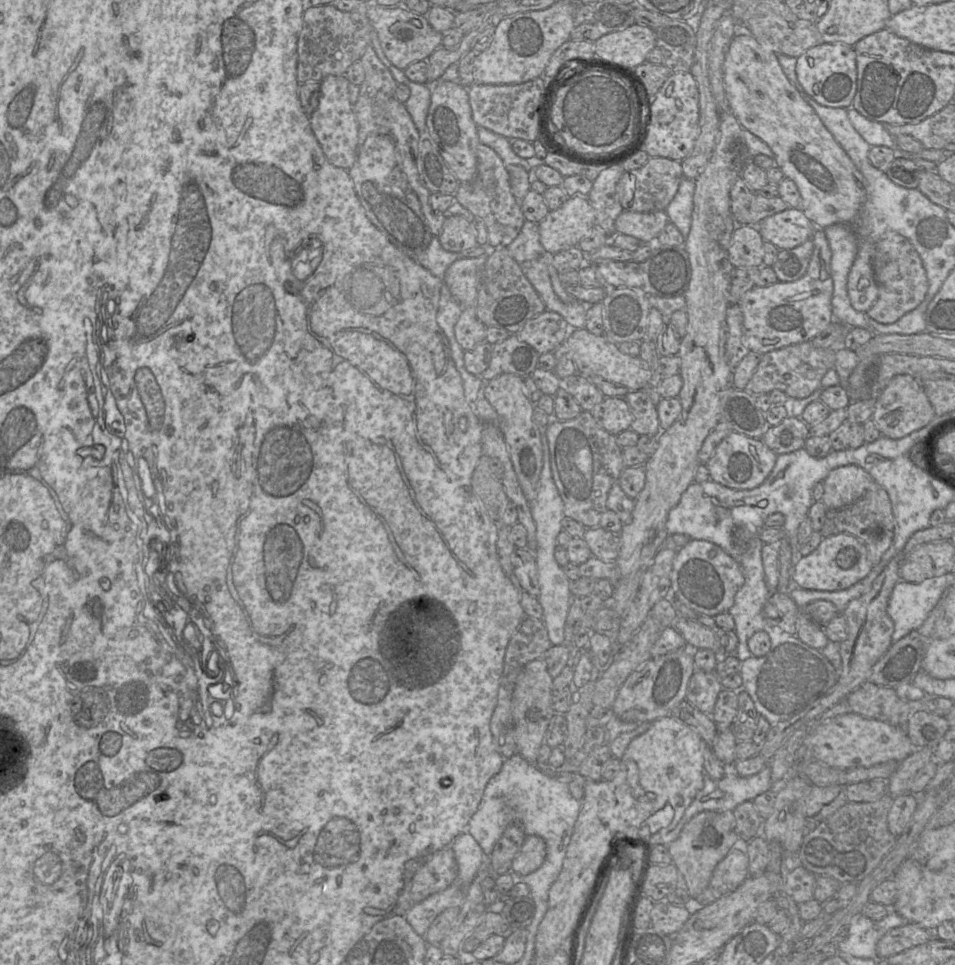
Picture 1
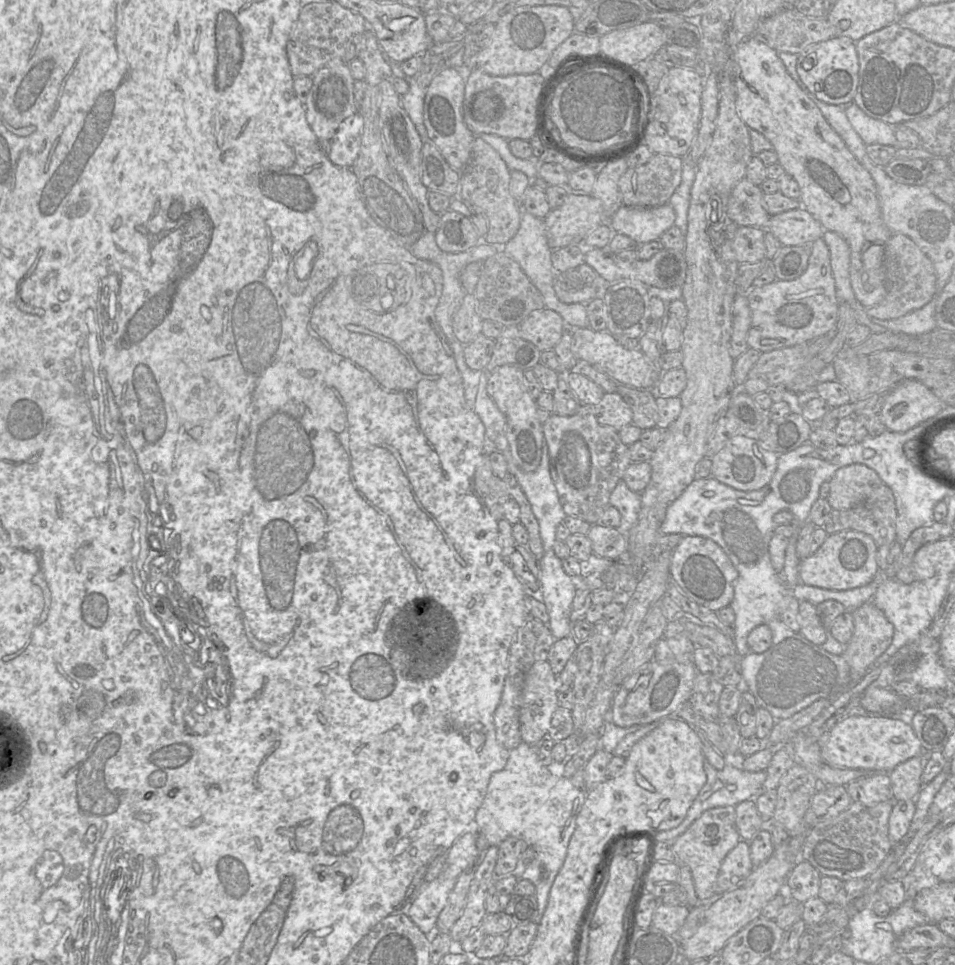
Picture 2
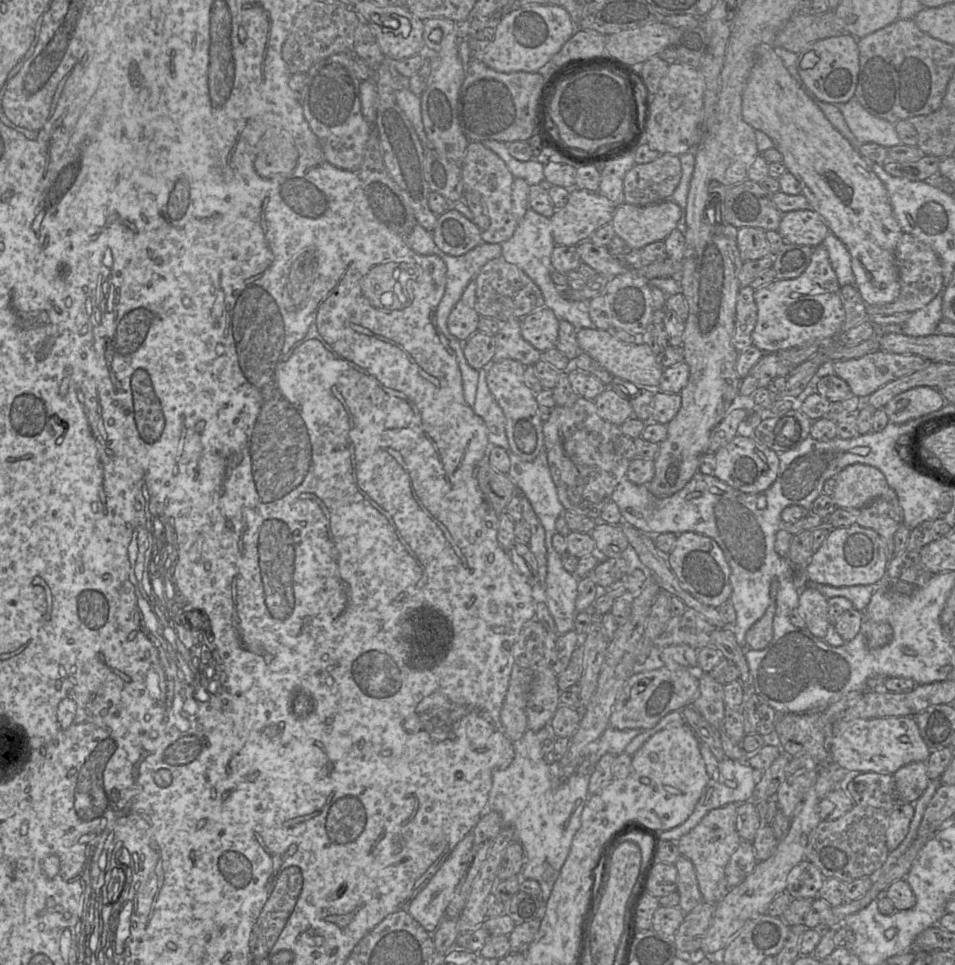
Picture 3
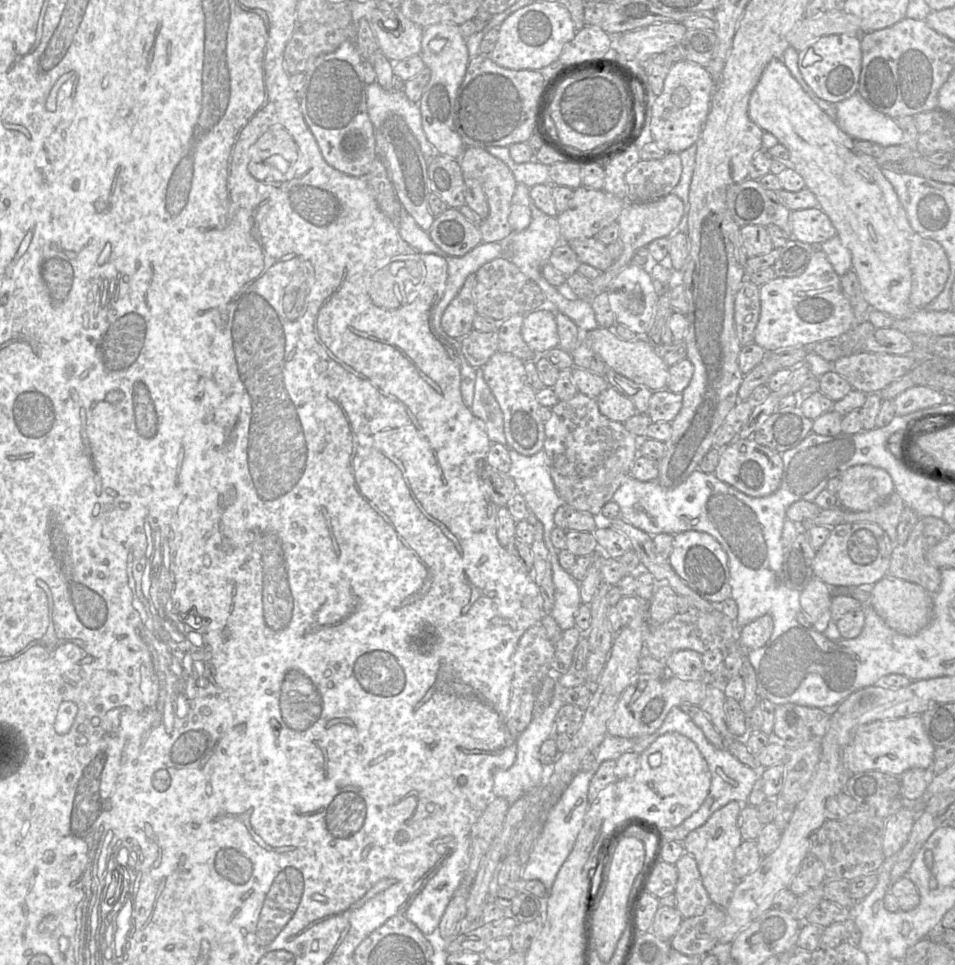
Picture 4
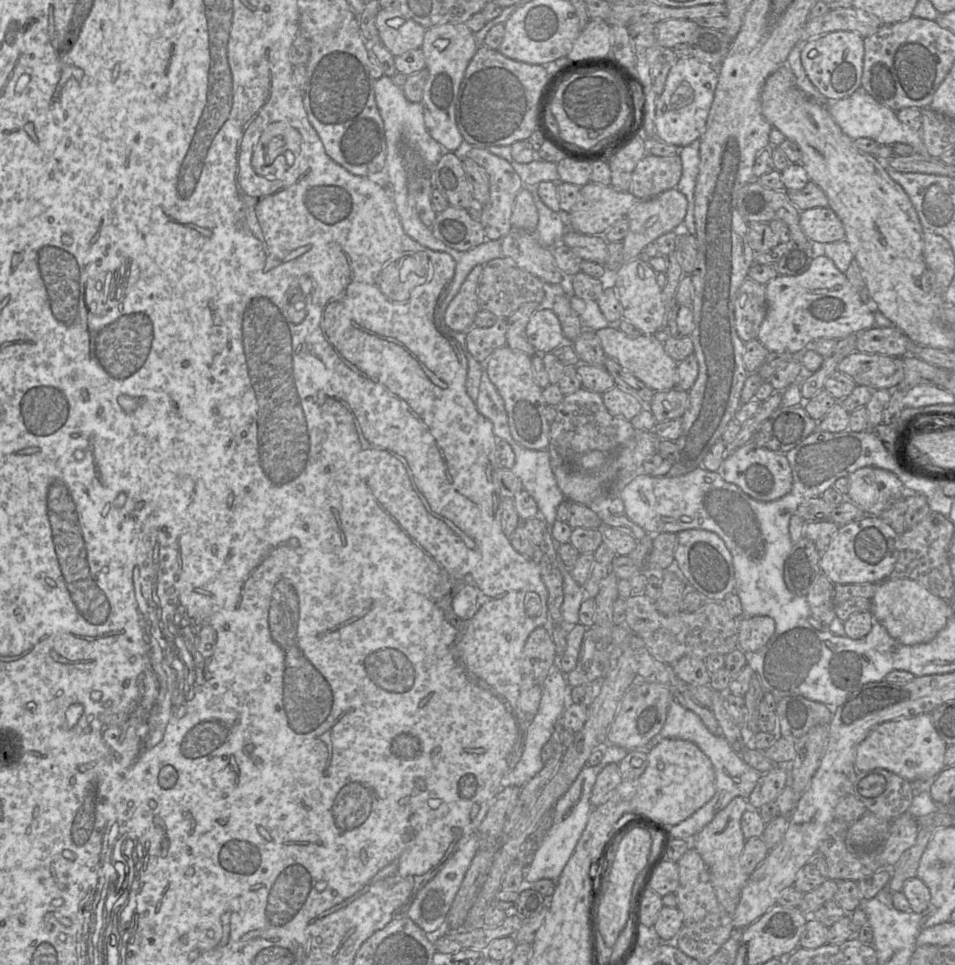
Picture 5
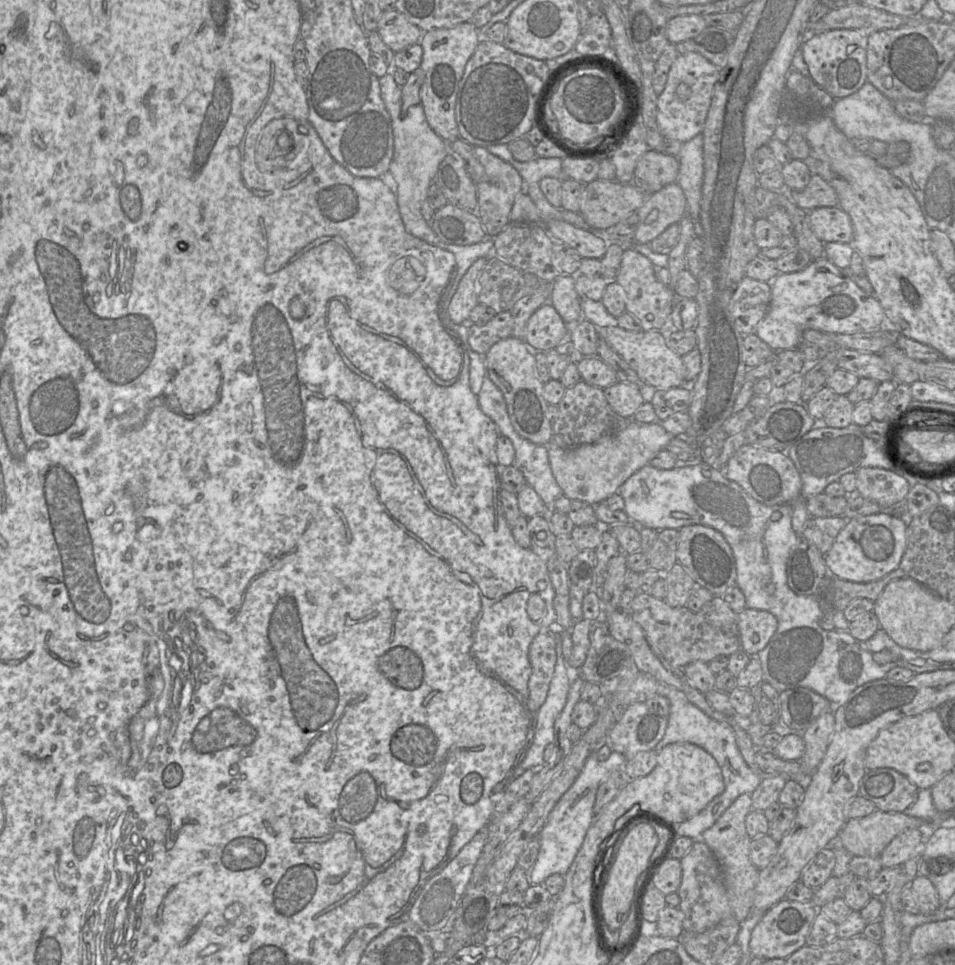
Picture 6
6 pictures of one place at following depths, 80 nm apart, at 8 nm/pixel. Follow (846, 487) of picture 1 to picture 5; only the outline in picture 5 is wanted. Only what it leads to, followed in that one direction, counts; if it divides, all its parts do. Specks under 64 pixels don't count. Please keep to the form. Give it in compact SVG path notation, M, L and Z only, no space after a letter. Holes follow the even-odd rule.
M862 467L848 475L849 489L846 499L866 515L880 515L901 498L906 490L892 472L876 467Z

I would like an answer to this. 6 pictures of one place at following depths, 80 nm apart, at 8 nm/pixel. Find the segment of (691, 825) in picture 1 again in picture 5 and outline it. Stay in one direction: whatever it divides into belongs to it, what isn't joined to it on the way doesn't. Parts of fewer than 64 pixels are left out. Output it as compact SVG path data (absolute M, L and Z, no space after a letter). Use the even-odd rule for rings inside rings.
M741 796L733 798L724 809L715 815L710 823L690 840L690 847L699 853L708 868L718 902L731 915L737 908L741 891L749 878L740 864L740 856L746 841L740 821L748 808L750 807L746 798Z

